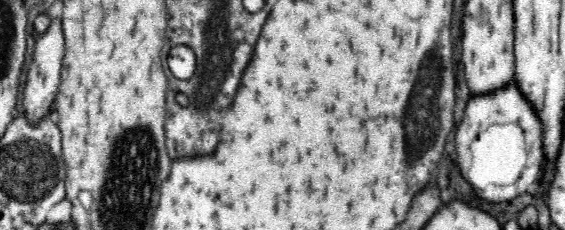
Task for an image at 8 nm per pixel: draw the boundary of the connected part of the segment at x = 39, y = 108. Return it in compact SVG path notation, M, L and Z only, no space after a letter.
M49 16L48 30L36 37L34 45L34 56L26 72L26 83L24 84L23 105L26 115L30 117L30 123L50 114L49 106L55 102L60 86L61 68L65 56L65 38L62 36L63 27L61 18Z

